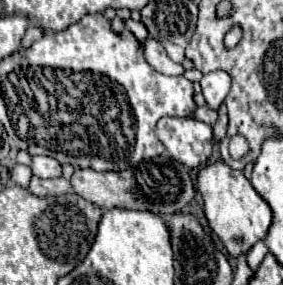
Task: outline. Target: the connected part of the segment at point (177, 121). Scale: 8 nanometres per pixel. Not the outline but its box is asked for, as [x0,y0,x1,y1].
[157,116,213,168]

